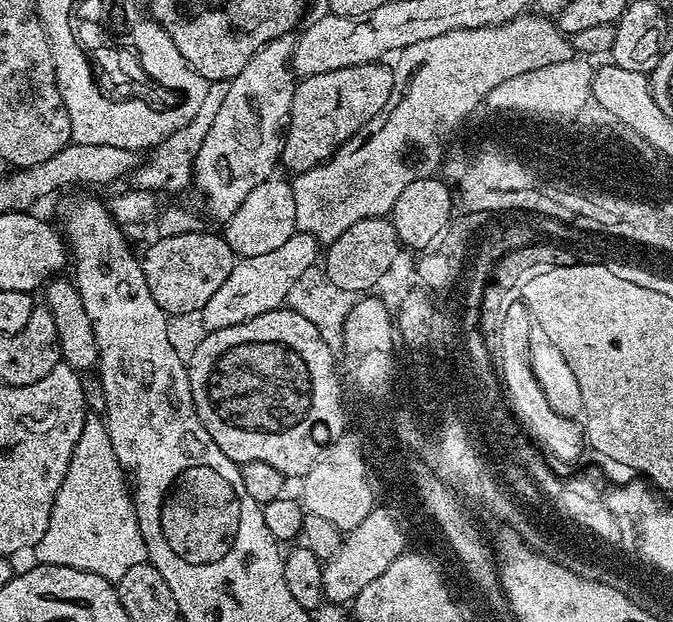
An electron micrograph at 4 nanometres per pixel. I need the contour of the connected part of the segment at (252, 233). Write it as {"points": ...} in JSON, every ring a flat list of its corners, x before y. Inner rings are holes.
{"points":[[273,176,266,182,259,183,243,199,242,205,235,211,228,221,225,221,225,230,222,235,233,253,244,259,267,251,276,250,291,238,295,231,297,210,294,205,294,194,291,183]]}

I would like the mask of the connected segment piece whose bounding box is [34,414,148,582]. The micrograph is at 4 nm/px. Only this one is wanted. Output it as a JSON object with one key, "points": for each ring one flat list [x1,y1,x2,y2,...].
{"points":[[89,415,88,421,82,426,82,438,78,438,78,446,74,446,74,454,66,470,66,478,62,478,62,486,58,486,54,510,50,510,46,534,42,534,42,538,36,543,34,560,38,564,70,566,74,570,86,570,90,574,98,574,115,582,122,578,122,574,126,574,126,570,145,563,148,551,142,538,142,530,138,526,136,502,126,483,125,470,118,462,118,454,114,454,107,423,96,416,99,415]]}

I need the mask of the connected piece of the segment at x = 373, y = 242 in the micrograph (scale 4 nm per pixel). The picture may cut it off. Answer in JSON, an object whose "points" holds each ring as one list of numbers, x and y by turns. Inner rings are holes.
{"points":[[391,219,359,220,354,222,354,226,350,226,350,230,346,230,346,234,339,236,333,244,327,245,326,255,323,257,323,260,325,259,323,275,328,282,344,291,364,294,375,289,378,280,386,270,389,270,390,264,401,252,400,238],[327,252,328,257,326,257]]}

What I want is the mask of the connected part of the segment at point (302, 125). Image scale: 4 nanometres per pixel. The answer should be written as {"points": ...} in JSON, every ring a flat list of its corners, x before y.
{"points":[[377,62,374,64,363,64,362,66,346,66,346,70,330,70,330,74,314,74,313,76,305,76,299,81,294,90,294,102,290,106,290,114,286,121,286,131,282,136,282,164,289,168,289,173,295,174,297,172,305,172,310,170,314,166,323,164,325,160,329,160,336,153,338,148,341,148,343,144,352,136,361,135,364,131,364,127,370,122,375,115,380,114,383,107,386,106,386,102,390,99,391,91,395,84,395,74,391,67,387,68,387,63]]}

